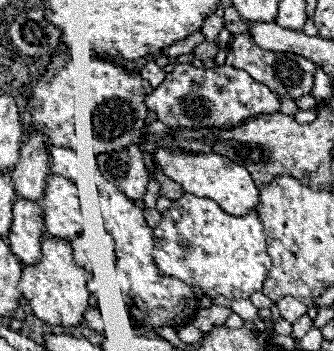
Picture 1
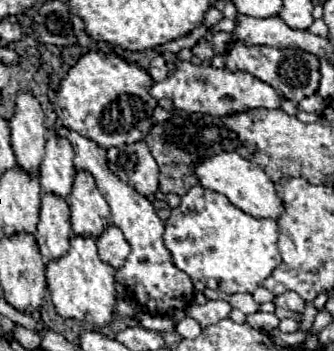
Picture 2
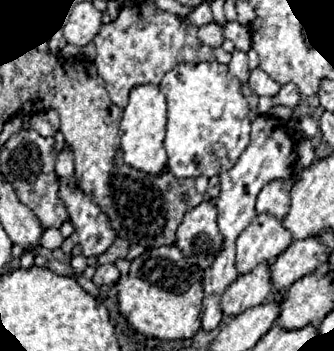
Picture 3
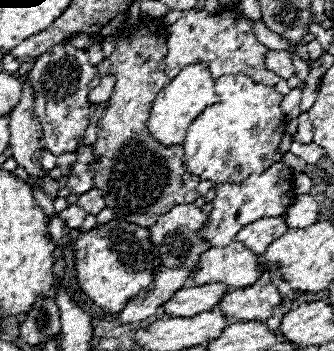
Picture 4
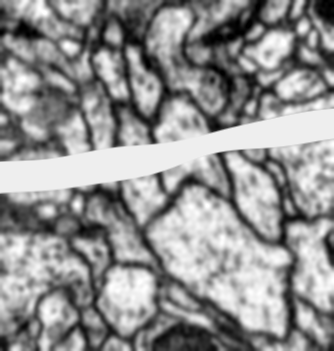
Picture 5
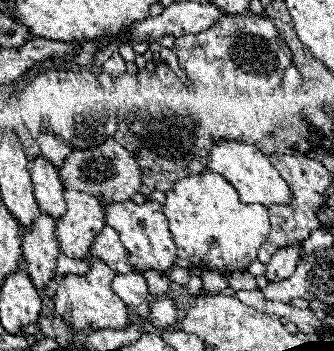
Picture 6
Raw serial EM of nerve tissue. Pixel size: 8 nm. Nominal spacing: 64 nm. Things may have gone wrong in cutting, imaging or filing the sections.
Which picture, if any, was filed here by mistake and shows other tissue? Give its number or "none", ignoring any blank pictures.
5

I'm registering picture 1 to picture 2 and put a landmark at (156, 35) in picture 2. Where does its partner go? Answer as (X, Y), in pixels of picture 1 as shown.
(148, 42)

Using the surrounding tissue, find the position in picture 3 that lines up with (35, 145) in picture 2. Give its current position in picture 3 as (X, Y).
(237, 326)

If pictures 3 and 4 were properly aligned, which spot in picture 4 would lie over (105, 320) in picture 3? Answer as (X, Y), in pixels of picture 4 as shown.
(48, 255)

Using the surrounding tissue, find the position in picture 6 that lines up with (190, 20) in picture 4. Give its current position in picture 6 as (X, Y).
(325, 180)

